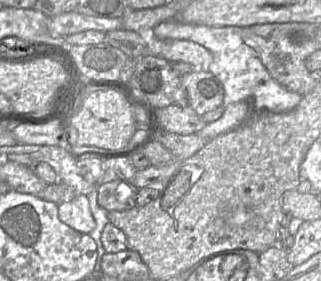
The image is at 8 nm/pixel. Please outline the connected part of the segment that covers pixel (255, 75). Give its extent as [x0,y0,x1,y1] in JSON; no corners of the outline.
[152,19,303,139]

